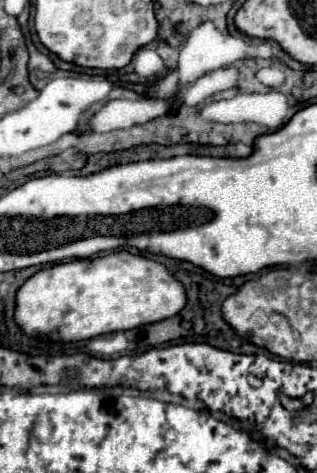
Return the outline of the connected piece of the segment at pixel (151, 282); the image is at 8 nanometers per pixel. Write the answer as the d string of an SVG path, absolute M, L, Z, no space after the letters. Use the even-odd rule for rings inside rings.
M126 250L100 258L72 260L36 272L16 294L16 324L30 336L64 332L66 340L132 330L176 316L186 306L186 290L168 268Z

